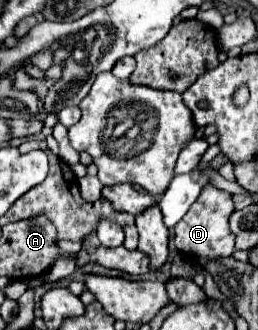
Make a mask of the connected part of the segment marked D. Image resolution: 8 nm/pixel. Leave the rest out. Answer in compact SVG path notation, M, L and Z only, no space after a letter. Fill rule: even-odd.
M206 186L202 190L202 194L198 196L198 200L190 206L186 216L174 228L176 248L180 252L192 256L200 266L206 266L206 262L210 262L210 260L232 256L234 242L236 242L236 236L230 232L230 226L228 226L228 218L232 212L234 212L232 194L218 190L214 186Z

